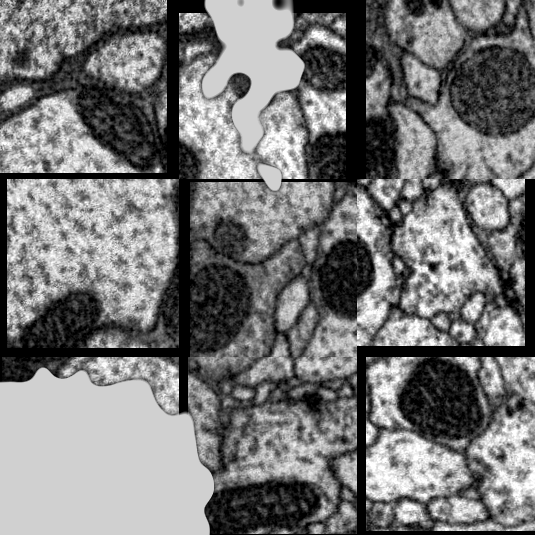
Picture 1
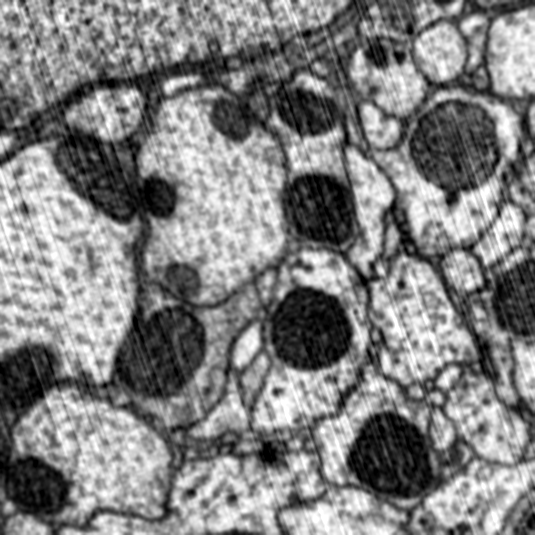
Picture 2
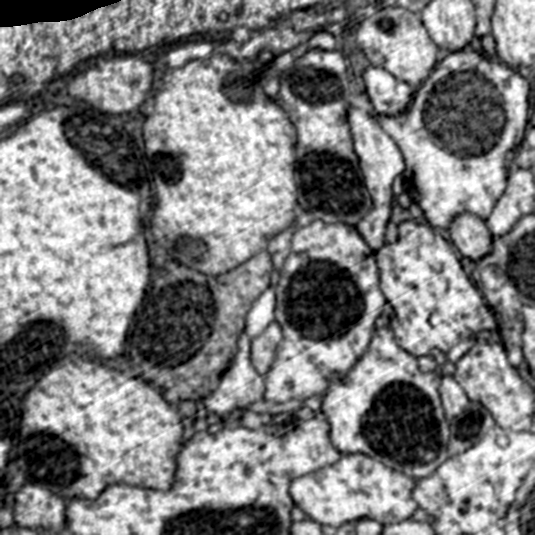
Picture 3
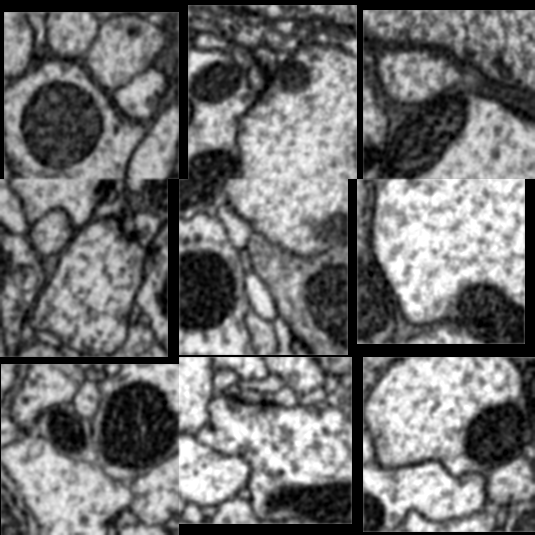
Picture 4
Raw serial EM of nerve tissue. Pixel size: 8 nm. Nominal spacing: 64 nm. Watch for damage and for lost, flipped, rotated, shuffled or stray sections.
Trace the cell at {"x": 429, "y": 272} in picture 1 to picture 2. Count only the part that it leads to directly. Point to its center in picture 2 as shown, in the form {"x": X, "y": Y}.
{"x": 422, "y": 331}

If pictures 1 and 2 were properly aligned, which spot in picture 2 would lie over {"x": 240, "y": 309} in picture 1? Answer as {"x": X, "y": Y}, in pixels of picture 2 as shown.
{"x": 194, "y": 356}

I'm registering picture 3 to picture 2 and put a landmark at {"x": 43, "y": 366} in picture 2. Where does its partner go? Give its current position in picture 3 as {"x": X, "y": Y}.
{"x": 56, "y": 342}

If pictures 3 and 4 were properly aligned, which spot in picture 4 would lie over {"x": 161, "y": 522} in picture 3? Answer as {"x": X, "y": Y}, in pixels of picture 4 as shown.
{"x": 386, "y": 503}

